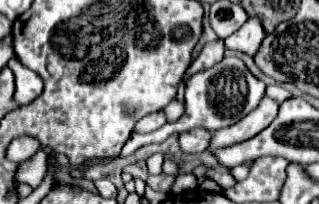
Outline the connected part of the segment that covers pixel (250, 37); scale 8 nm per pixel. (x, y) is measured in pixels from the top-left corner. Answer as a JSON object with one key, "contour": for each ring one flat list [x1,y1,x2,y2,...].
{"contour":[[252,16,248,18,240,30,236,30,232,36,228,36,224,42,226,42,226,48,228,50,234,50,234,52,244,52,248,56,254,56,256,54,256,48,260,48,262,40,264,40,266,32,262,28,262,22,258,16]]}

